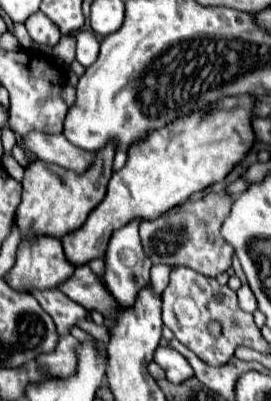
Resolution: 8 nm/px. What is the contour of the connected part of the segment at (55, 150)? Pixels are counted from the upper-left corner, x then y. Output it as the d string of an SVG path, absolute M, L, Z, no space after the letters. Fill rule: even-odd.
M39 131L27 133L21 139L23 149L33 153L37 159L45 163L55 163L75 173L83 173L93 163L93 153L71 145L63 135L47 135Z

